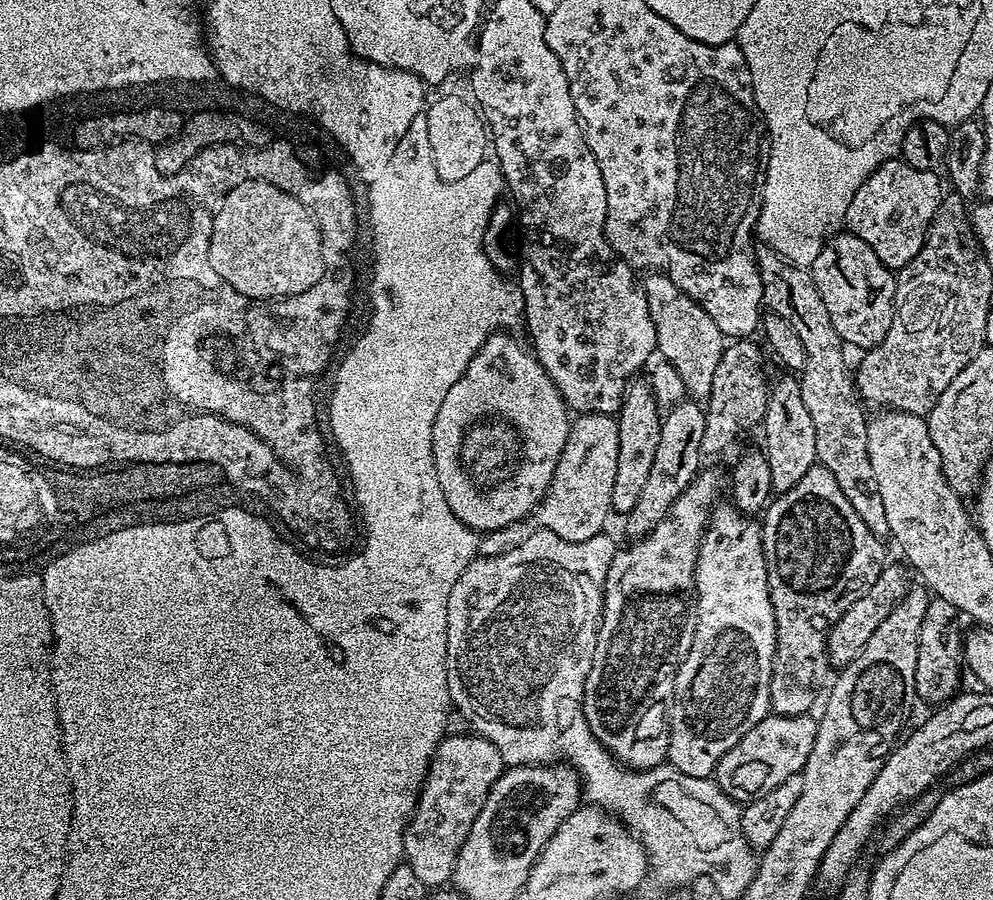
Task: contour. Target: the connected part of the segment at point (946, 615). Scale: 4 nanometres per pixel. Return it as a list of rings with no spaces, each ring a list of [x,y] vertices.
[[[946,598],[929,599],[926,614],[923,615],[921,630],[918,631],[917,662],[914,667],[916,695],[921,701],[925,700],[926,703],[932,704],[928,706],[944,704],[961,691],[960,675],[965,675],[966,667],[964,663],[965,633],[960,632],[960,620],[962,621],[962,613],[954,606],[950,606],[950,602],[946,602]]]

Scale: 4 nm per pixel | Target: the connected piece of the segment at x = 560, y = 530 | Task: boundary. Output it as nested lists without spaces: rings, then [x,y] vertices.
[[[580,414],[571,421],[568,429],[568,437],[566,438],[566,446],[562,450],[562,454],[558,458],[558,466],[552,475],[552,481],[548,487],[548,492],[540,501],[540,505],[535,510],[534,521],[536,520],[535,527],[545,532],[553,532],[558,534],[558,538],[562,538],[566,542],[586,542],[586,538],[594,538],[601,535],[605,531],[604,523],[607,522],[608,516],[612,512],[612,503],[610,502],[610,494],[614,491],[614,474],[618,466],[618,426],[616,420],[611,416],[593,416],[591,414]]]

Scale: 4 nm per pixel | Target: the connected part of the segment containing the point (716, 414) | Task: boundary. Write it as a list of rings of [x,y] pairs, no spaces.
[[[736,338],[725,347],[722,358],[718,362],[718,370],[714,370],[714,386],[710,386],[710,394],[706,401],[704,429],[702,430],[701,457],[716,456],[724,452],[747,428],[752,428],[763,421],[770,395],[770,384],[764,381],[764,356],[752,338]]]

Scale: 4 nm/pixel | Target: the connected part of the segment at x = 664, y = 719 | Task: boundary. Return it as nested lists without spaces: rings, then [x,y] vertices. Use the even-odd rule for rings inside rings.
[[[707,470],[701,471],[690,482],[690,486],[674,502],[672,509],[654,526],[652,532],[644,536],[633,539],[629,548],[621,547],[614,554],[610,562],[610,570],[606,570],[606,582],[602,585],[602,595],[604,597],[604,609],[600,612],[600,629],[596,635],[596,649],[594,650],[594,662],[590,666],[590,674],[586,678],[584,687],[584,717],[598,742],[621,764],[635,768],[656,768],[659,764],[665,763],[668,759],[668,725],[670,723],[670,713],[674,707],[674,697],[676,694],[676,673],[680,670],[680,665],[686,655],[686,642],[691,641],[694,630],[693,608],[696,603],[696,555],[700,549],[700,540],[704,537],[704,530],[708,527],[708,517],[713,508],[721,503],[720,484],[716,481],[716,476]]]

